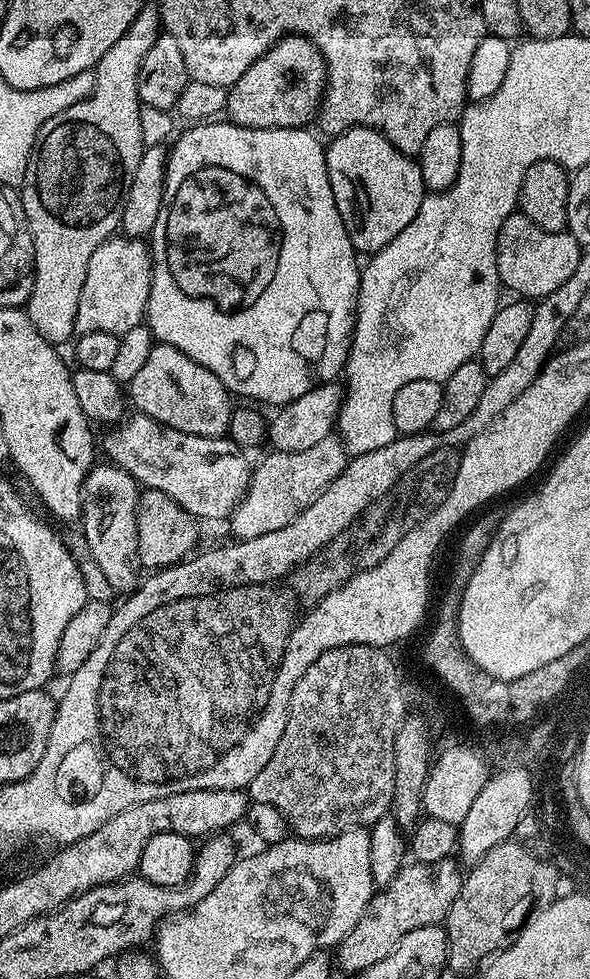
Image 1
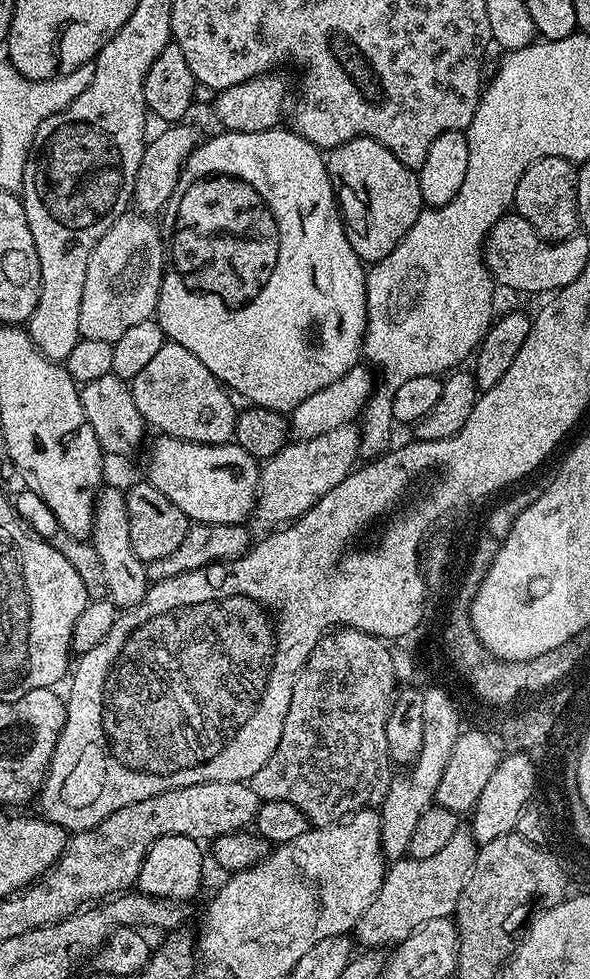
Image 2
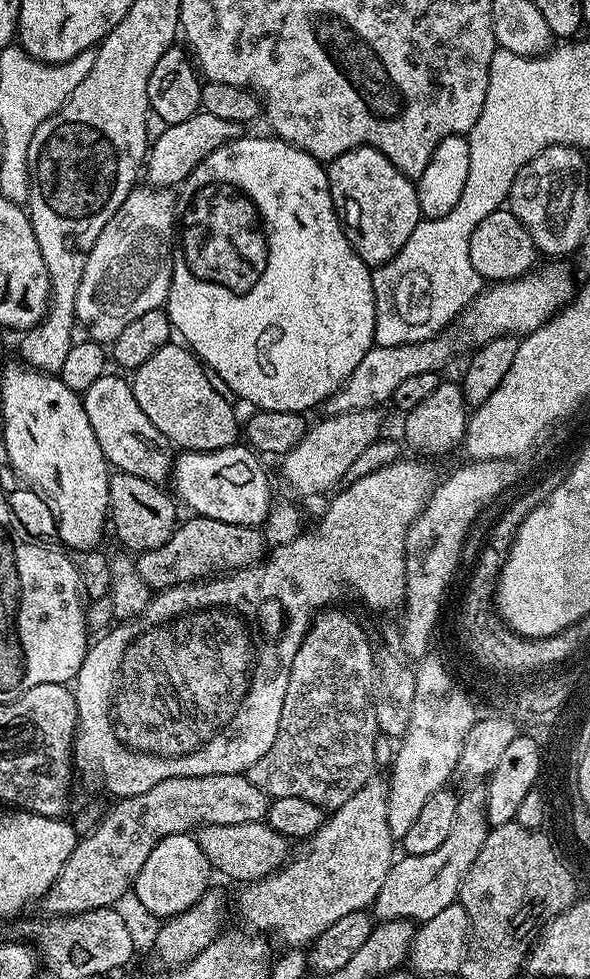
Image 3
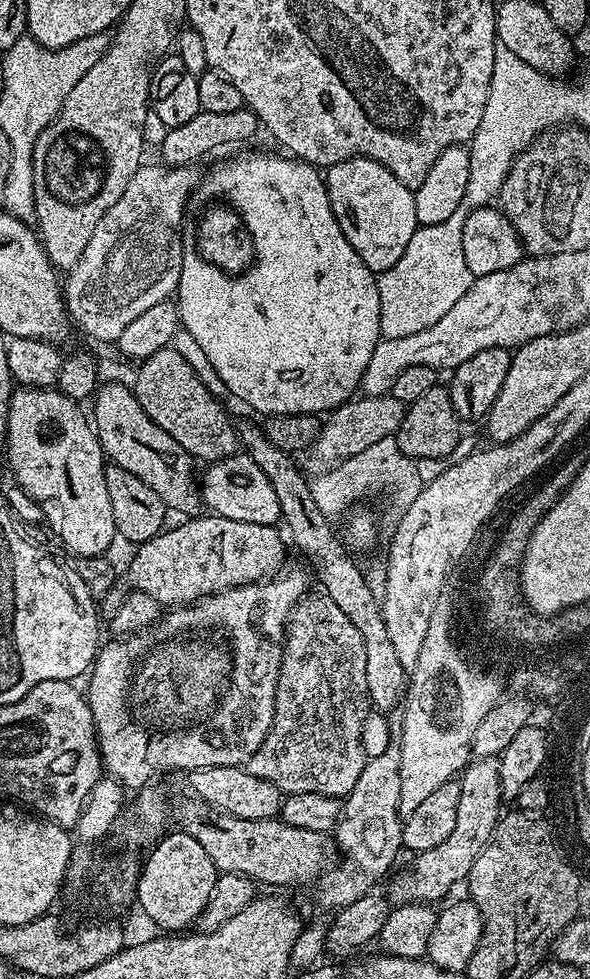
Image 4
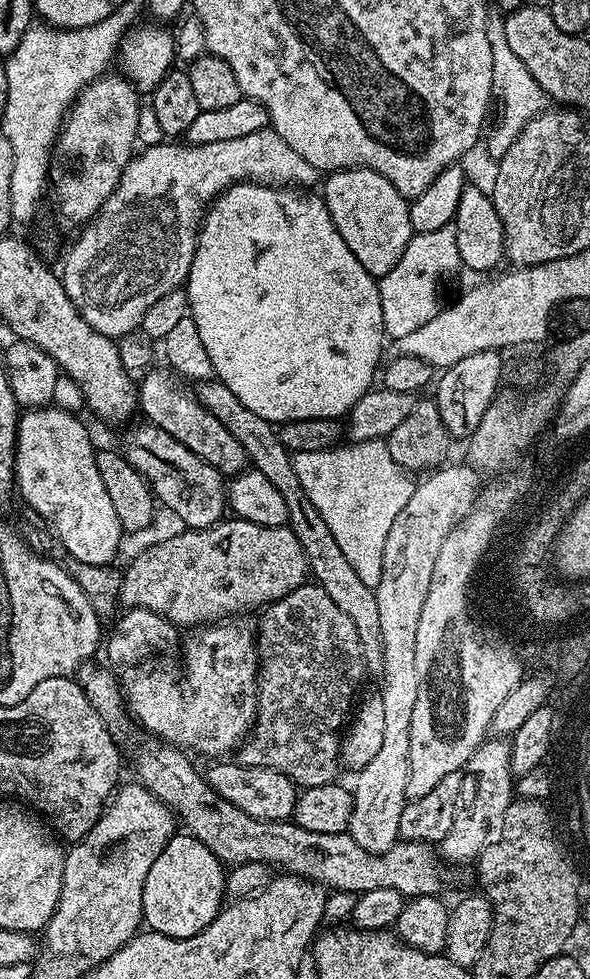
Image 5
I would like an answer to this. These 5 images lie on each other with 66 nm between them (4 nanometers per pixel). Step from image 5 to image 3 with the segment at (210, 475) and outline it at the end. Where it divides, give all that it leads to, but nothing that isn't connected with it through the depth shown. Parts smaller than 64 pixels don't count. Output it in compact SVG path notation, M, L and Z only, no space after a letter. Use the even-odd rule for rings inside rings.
M105 374L82 394L82 399L86 418L90 418L90 430L94 430L102 454L115 471L134 474L134 478L146 478L151 484L158 485L163 485L171 477L174 445L158 430L158 426L154 426L154 422L150 422L150 418L146 418L127 379Z

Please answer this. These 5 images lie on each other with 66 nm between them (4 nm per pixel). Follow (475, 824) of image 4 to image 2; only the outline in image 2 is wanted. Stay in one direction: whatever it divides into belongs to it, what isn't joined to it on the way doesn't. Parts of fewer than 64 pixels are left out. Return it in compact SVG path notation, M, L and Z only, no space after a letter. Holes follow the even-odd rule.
M461 830L450 843L431 858L397 860L384 873L384 881L370 906L355 926L354 940L368 950L395 946L406 939L415 928L434 918L449 918L456 911L456 903L474 870L478 845L471 831Z

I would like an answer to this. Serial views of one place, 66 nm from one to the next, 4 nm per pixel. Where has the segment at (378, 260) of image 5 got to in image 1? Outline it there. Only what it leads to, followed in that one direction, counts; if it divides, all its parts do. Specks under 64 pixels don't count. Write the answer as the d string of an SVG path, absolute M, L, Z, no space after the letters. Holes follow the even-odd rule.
M351 128L333 135L329 140L332 141L327 141L324 150L326 170L334 202L338 206L338 214L342 214L342 222L350 234L350 242L355 246L357 253L380 252L382 246L394 242L394 238L398 238L398 234L402 234L402 230L406 230L406 226L414 222L414 214L418 214L418 206L422 206L426 189L420 165L373 128Z

